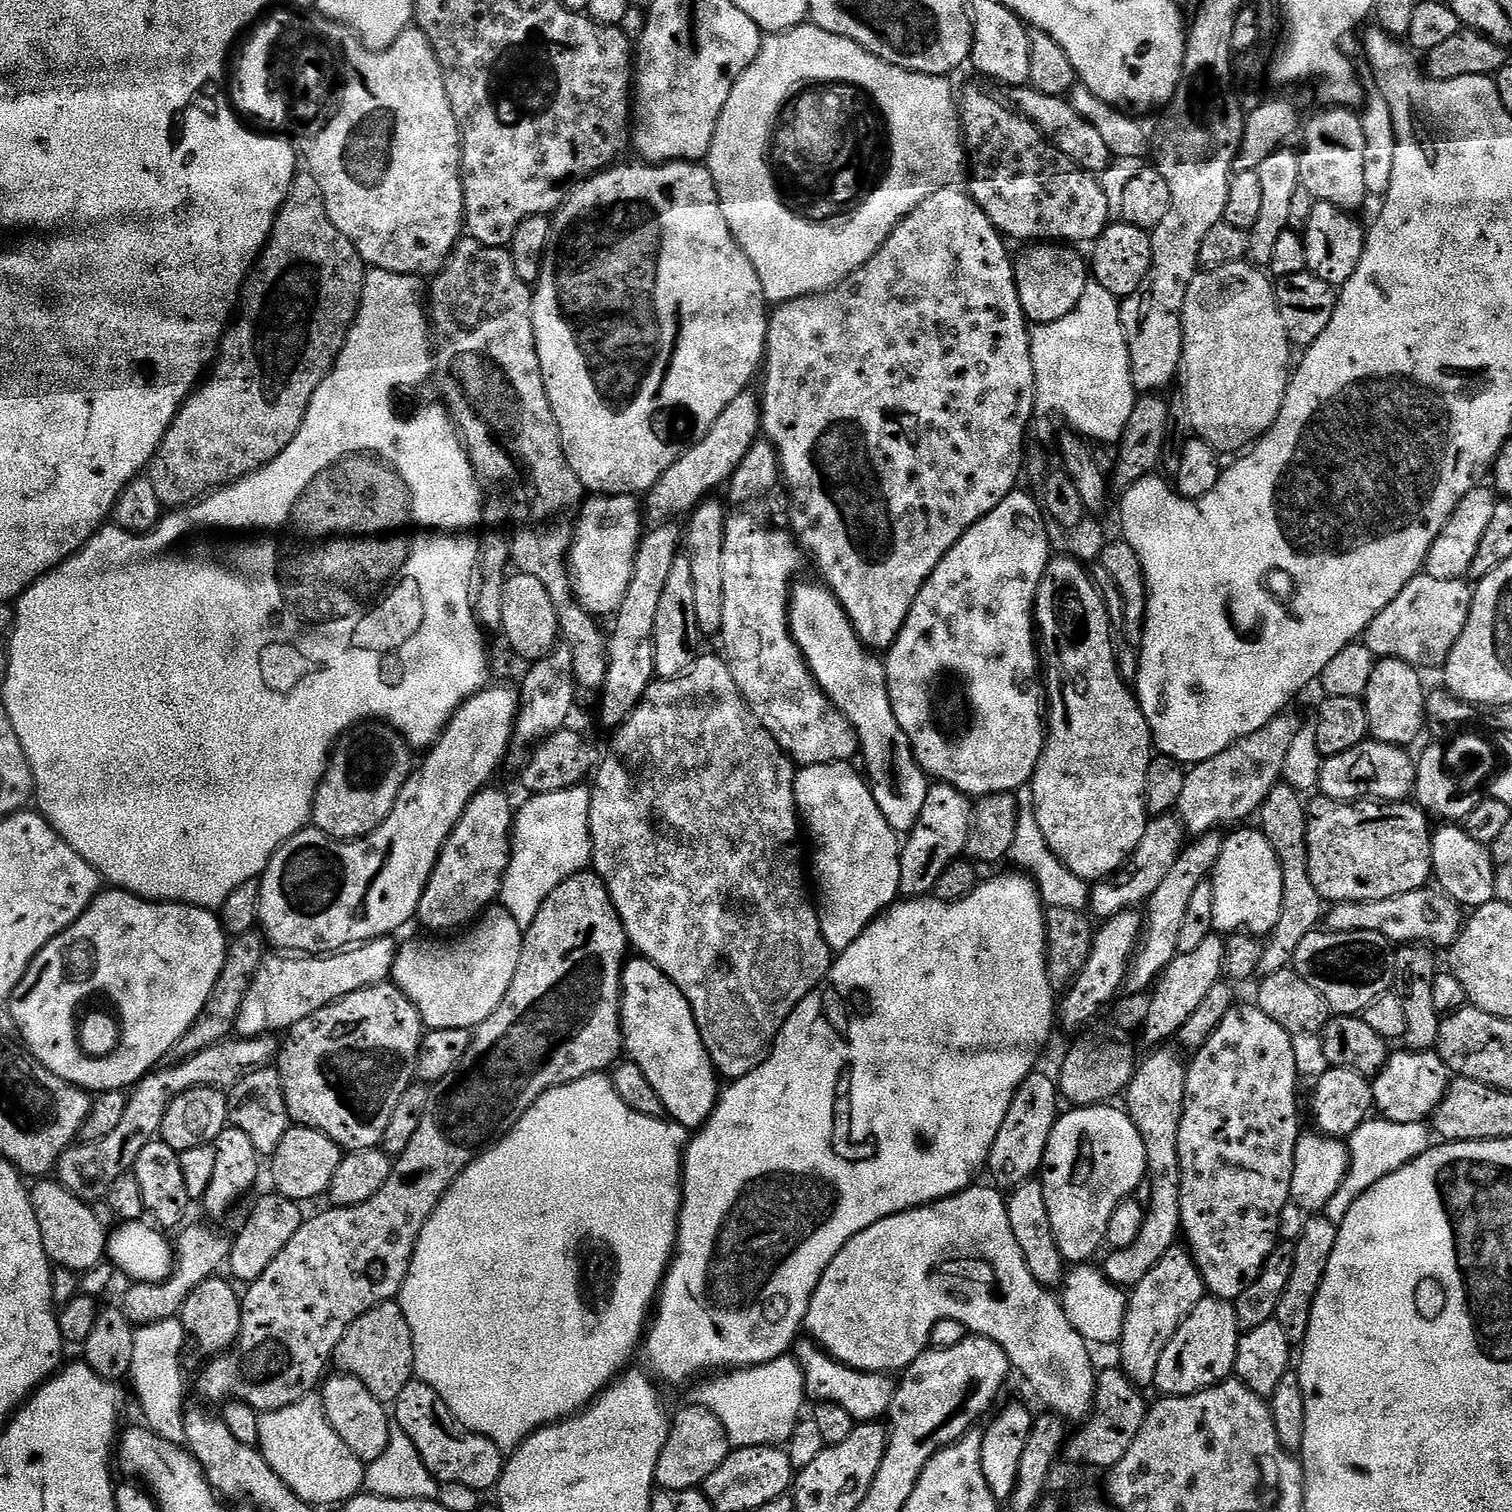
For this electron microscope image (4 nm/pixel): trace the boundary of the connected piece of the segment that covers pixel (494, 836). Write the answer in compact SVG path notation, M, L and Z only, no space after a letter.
M488 786L477 792L475 798L468 803L462 818L448 835L448 841L444 843L438 862L426 882L426 890L420 899L415 919L418 924L420 920L422 927L432 931L429 933L452 934L457 930L467 929L493 907L494 901L499 897L500 887L508 869L508 859L512 856L514 847L514 804L512 808L507 794L492 787Z

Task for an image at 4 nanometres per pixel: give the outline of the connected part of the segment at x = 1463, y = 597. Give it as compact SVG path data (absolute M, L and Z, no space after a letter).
M1426 574L1415 576L1398 598L1370 622L1362 643L1377 658L1401 660L1421 670L1439 669L1448 661L1450 650L1454 642L1458 642L1472 609L1473 589L1464 583L1463 579L1430 578Z

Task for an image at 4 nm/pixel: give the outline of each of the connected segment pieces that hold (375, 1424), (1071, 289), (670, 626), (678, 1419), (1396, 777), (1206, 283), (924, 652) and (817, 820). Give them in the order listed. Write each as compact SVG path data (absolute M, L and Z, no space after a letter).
M343 1374L335 1375L329 1375L318 1392L320 1399L324 1401L326 1418L330 1426L338 1430L338 1438L342 1438L342 1442L346 1442L346 1446L350 1446L350 1450L358 1454L358 1458L365 1466L370 1465L382 1457L382 1452L390 1442L389 1409L381 1404L378 1398L374 1398L374 1394L370 1394L370 1390L366 1390L366 1386L358 1382L358 1378Z
M1042 242L1031 245L1029 248L1031 250L1026 251L1020 258L1018 256L1013 263L1016 289L1018 290L1019 302L1022 304L1024 316L1033 325L1060 321L1074 310L1074 306L1081 301L1083 294L1085 294L1086 286L1090 279L1087 261L1085 257L1083 260L1077 253L1079 252L1077 249L1064 244Z
M687 555L677 556L674 566L662 589L662 598L658 602L658 618L654 618L654 662L656 676L662 680L676 680L683 676L701 655L702 637L698 618L694 614L694 578L690 571Z
M692 1402L690 1406L674 1412L668 1429L666 1446L655 1467L655 1485L665 1492L685 1492L701 1487L732 1451L728 1432L711 1408Z
M1369 738L1346 754L1327 757L1320 765L1319 791L1331 800L1345 802L1407 801L1416 787L1416 760L1404 752L1403 747Z
M1248 262L1197 271L1194 282L1190 282L1190 290L1186 290L1186 302L1180 315L1184 327L1182 380L1184 376L1188 420L1196 431L1193 433L1221 453L1239 453L1255 444L1272 428L1288 392L1288 363L1294 348L1286 334L1286 326L1282 326L1282 314L1278 314L1273 281L1260 272L1263 271L1259 267Z
M1013 490L938 562L898 638L886 652L894 718L906 730L920 768L933 781L954 786L969 798L1015 793L1029 783L1046 739L1042 680L1036 677L1038 636L1034 631L1034 609L1036 591L1050 559L1048 528L1037 497L1035 500L1020 491Z
M848 762L809 764L797 771L794 782L797 813L807 835L808 832L812 835L813 846L817 848L817 852L810 856L810 876L816 879L814 900L820 913L822 938L826 938L828 947L836 954L854 946L873 920L897 903L900 896L901 841L890 822L882 818L882 810L878 810L878 802L874 802L874 794L865 777L859 771L856 773L852 766Z

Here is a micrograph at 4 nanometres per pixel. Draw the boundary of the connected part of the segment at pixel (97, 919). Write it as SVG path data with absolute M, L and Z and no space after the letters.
M119 890L101 891L92 904L77 918L73 924L64 932L60 932L52 941L40 951L28 964L24 976L18 982L16 989L13 990L10 997L10 1007L12 1009L12 1017L16 1023L16 1032L21 1036L23 1047L32 1053L32 1057L41 1064L46 1066L46 1070L50 1070L58 1078L62 1078L66 1082L76 1085L77 1088L83 1088L92 1094L102 1092L119 1092L121 1090L131 1089L141 1078L148 1075L161 1063L159 1062L163 1056L167 1057L174 1045L178 1042L178 1038L182 1038L182 1034L186 1034L186 1030L190 1030L190 1026L200 1017L201 1010L206 1006L206 1002L210 998L210 990L214 990L214 982L218 982L218 974L222 974L222 966L226 962L226 954L228 953L229 937L226 935L223 926L220 924L220 917L215 911L206 908L193 908L190 904L166 904L163 902L149 902L141 900L140 897L132 895L130 892L121 892Z

